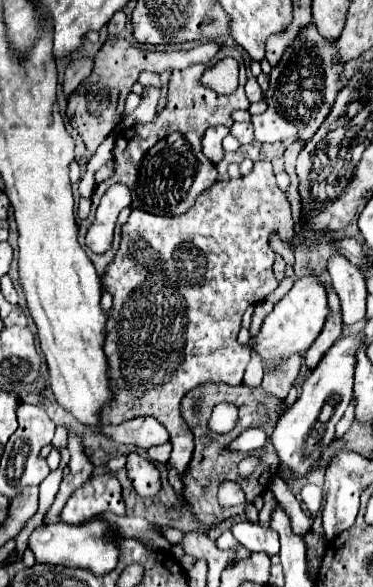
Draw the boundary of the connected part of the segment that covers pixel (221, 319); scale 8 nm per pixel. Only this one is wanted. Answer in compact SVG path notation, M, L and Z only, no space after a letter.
M257 161L253 171L247 177L239 177L239 179L231 179L231 181L217 181L215 185L211 185L209 189L205 189L195 207L191 207L191 211L187 211L185 215L179 217L157 217L157 215L147 215L145 211L133 209L129 215L129 221L123 225L123 233L121 233L121 245L119 251L115 255L115 263L111 267L107 267L107 275L103 277L103 287L105 291L109 291L113 295L113 307L111 313L107 317L105 323L105 343L103 343L103 353L107 357L107 365L109 365L109 379L111 379L111 391L113 391L113 399L101 409L101 423L123 423L129 421L133 417L155 417L159 423L163 423L163 427L169 431L169 441L173 445L171 457L167 461L167 469L175 469L179 473L179 477L185 475L189 461L193 457L193 433L189 429L189 425L185 423L185 419L181 417L181 399L193 391L195 387L203 385L203 383L227 383L227 385L241 385L243 381L243 369L247 369L249 365L249 355L251 349L247 345L239 345L237 343L237 333L241 329L241 317L247 311L247 307L261 303L267 295L271 295L277 289L277 279L273 275L273 249L269 247L269 235L271 231L277 231L279 237L291 247L291 235L293 235L293 219L291 219L291 207L289 201L285 197L285 193L277 187L275 183L275 175L271 169L269 161Z

